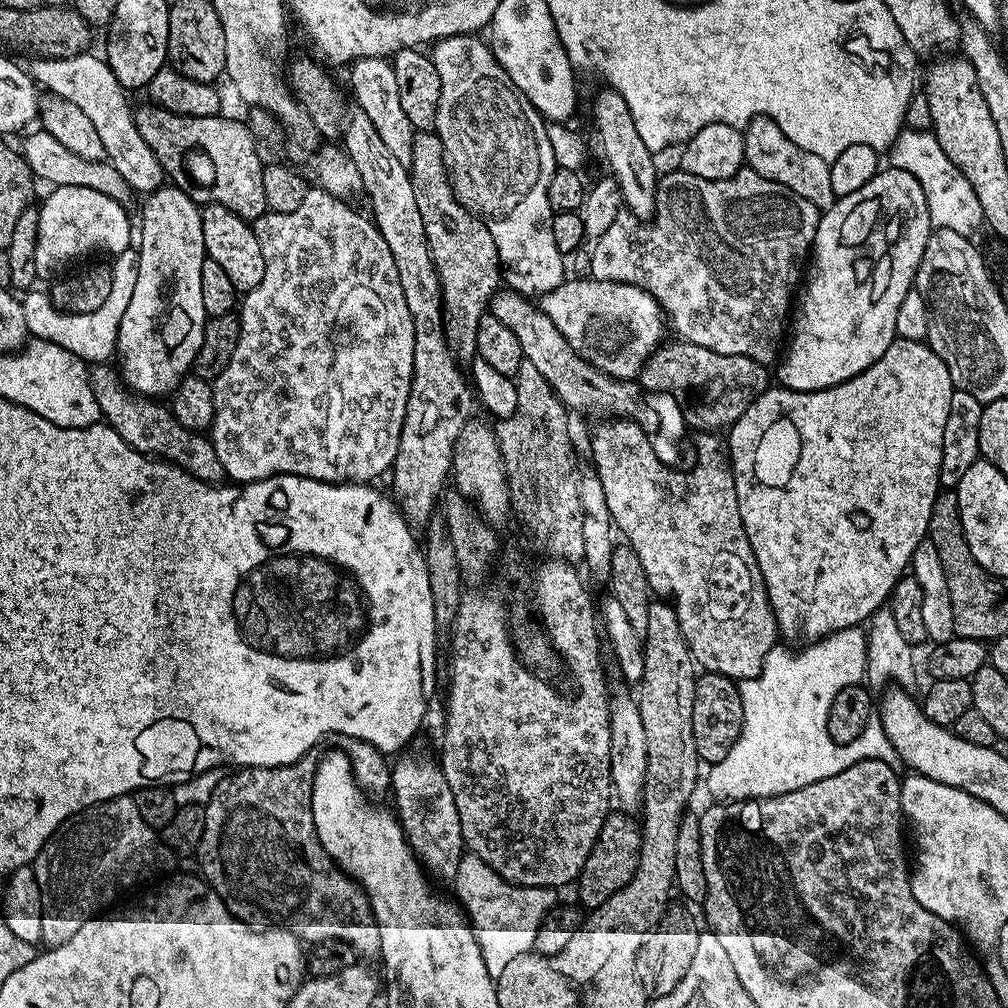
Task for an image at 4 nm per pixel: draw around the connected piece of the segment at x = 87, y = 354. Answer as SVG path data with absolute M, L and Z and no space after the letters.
M135 247L127 248L111 261L110 295L99 306L98 310L89 314L74 314L63 312L52 306L49 293L29 291L23 297L21 304L26 319L26 326L31 337L35 339L54 342L63 349L70 350L76 357L82 357L88 364L107 363L109 357L115 355L118 326L121 325L122 316L130 304L131 295L134 294L134 285L138 280L139 251Z

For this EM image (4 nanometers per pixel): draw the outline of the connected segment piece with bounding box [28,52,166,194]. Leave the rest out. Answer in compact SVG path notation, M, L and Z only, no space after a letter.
M92 52L76 55L68 59L46 59L35 57L28 66L29 75L37 85L45 88L51 95L62 97L78 106L82 114L90 119L102 141L107 161L118 170L126 180L131 191L151 194L163 187L165 181L164 168L157 156L148 146L142 134L138 132L135 113L130 106L125 89L115 78L107 61L96 57Z

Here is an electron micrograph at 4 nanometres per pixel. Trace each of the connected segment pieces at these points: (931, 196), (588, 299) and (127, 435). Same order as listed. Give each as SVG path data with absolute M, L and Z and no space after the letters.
M901 129L888 155L890 155L891 167L904 169L918 179L926 196L927 210L933 229L952 229L970 238L979 227L983 227L982 206L979 205L978 196L972 184L958 166L946 156L931 131Z
M591 278L585 280L565 279L554 290L543 293L539 297L538 307L561 332L562 338L570 344L582 359L592 364L599 371L615 380L632 382L639 377L644 363L651 358L653 352L661 347L660 335L666 329L666 317L655 298L637 285L619 284L618 281L598 281Z
M96 366L91 369L94 398L100 407L101 417L109 428L125 440L134 450L146 456L167 460L169 464L177 464L194 478L206 481L207 484L219 485L225 479L222 462L218 462L218 454L214 454L211 439L203 431L182 426L174 418L171 407L162 405L147 396L137 396L129 390L120 379L117 369L111 366Z

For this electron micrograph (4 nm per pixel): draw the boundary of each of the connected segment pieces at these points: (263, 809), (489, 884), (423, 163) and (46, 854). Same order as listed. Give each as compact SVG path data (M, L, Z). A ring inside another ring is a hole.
M319 747L311 748L302 758L298 758L293 764L278 766L277 768L240 768L233 776L225 775L214 794L204 805L205 830L202 833L201 844L198 846L195 855L200 858L199 871L203 879L208 881L208 887L218 894L218 898L228 907L230 914L236 916L244 923L253 926L271 926L273 928L284 928L292 932L301 942L309 945L317 944L323 940L341 940L351 946L361 957L379 957L380 954L380 931L376 925L376 919L372 913L372 907L364 889L356 883L352 877L347 876L334 861L326 854L322 842L318 842L318 834L314 830L314 814L312 813L312 787L314 786L314 774L320 765L322 752Z
M469 852L461 857L452 886L459 898L457 901L466 909L487 972L493 978L502 974L507 963L518 958L518 954L533 951L538 926L558 903L555 889L508 884L488 863Z
M435 131L415 133L412 157L408 165L411 185L414 186L414 198L418 198L418 211L422 214L422 226L426 226L426 242L430 246L430 254L440 278L440 289L444 295L444 337L448 339L448 345L452 347L457 357L475 357L478 322L489 311L493 293L502 284L502 265L500 257L496 255L496 243L483 220L473 215L453 194L451 177L444 159L444 148Z
M131 795L116 796L112 800L104 800L89 808L83 808L80 812L61 824L59 830L49 838L42 846L42 850L36 856L34 867L38 886L42 894L42 934L41 941L48 948L57 948L78 930L93 916L97 915L115 896L123 894L127 888L143 882L147 876L152 876L160 868L160 863L170 852L162 843L157 829L151 828L138 814L138 806L134 806Z

